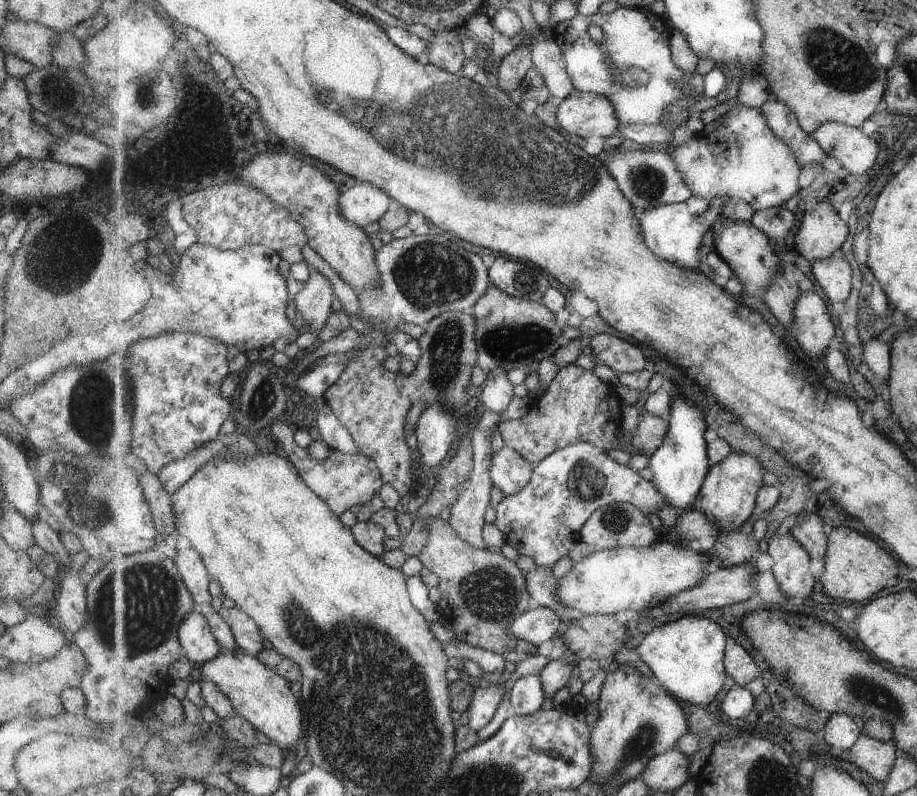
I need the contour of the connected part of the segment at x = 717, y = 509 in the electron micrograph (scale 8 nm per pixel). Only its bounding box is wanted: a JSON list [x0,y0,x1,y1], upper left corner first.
[693,452,767,533]

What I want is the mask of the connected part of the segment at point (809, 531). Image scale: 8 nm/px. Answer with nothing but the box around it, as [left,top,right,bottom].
[789,513,828,560]

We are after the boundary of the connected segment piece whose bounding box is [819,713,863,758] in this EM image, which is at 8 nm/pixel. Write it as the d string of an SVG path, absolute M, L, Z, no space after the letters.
M835 713L829 715L826 725L819 734L821 733L825 742L831 746L833 756L838 758L841 756L841 752L849 750L859 740L863 732L859 730L859 726L851 714Z

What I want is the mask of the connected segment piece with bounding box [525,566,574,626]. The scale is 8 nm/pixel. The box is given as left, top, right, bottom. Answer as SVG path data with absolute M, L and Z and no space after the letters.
M537 566L533 572L525 574L527 588L531 592L531 608L548 607L557 610L560 618L566 626L574 622L573 616L569 616L567 606L559 600L559 584L552 576L551 566Z

